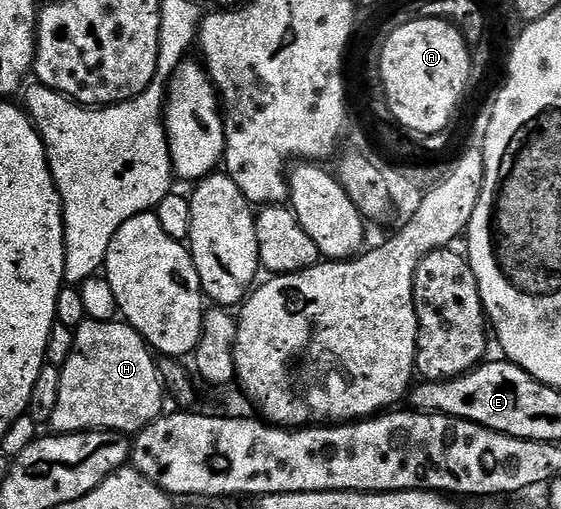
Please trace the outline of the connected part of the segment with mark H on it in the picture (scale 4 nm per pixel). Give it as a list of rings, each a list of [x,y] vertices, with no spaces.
[[[86,318],[75,328],[73,352],[60,368],[59,402],[48,426],[56,434],[72,435],[83,431],[136,433],[151,425],[161,418],[161,406],[167,403],[165,384],[153,358],[145,338],[128,323]]]

